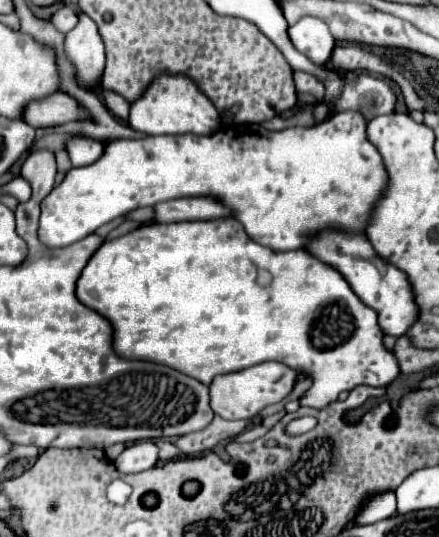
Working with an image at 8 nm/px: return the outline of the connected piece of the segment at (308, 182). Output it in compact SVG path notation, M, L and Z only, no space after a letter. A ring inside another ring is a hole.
M337 112L337 114L333 114L331 118L327 118L325 122L317 124L317 126L311 126L311 128L299 128L297 126L297 128L281 130L281 132L269 132L259 124L241 124L241 126L227 126L227 128L217 130L211 136L193 136L193 134L185 134L185 136L147 136L147 138L141 138L141 140L115 140L115 142L109 142L105 146L103 158L99 162L95 162L91 166L83 166L83 168L71 168L67 172L65 180L59 186L55 186L49 196L43 198L43 202L41 202L41 220L39 220L39 230L37 230L39 240L49 248L65 248L65 246L71 246L71 244L83 240L85 236L89 236L91 232L95 232L103 224L107 224L107 222L111 222L111 220L115 220L119 216L125 216L125 214L129 214L129 212L133 212L137 208L155 206L159 202L167 202L167 200L183 198L183 196L215 196L217 200L221 200L225 206L231 208L233 216L245 226L245 232L257 244L267 246L267 248L271 248L275 252L287 252L287 250L303 248L305 242L311 236L315 236L315 232L319 232L319 230L323 230L327 226L341 228L341 230L353 230L353 232L363 232L365 230L365 224L369 220L369 212L373 210L377 198L385 190L387 174L385 174L383 160L381 160L379 152L367 140L367 134L365 134L367 122L363 120L361 114L357 114L357 112Z

